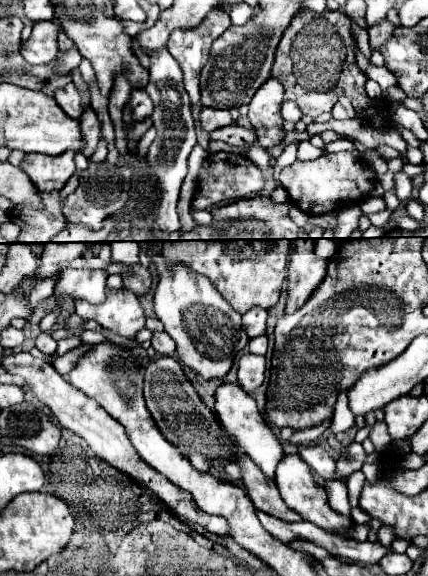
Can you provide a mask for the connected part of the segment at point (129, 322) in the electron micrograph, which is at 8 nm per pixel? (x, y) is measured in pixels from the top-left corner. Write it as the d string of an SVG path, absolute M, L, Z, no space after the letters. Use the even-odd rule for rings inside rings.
M106 289L106 301L94 307L82 299L76 300L76 313L82 319L94 319L100 327L110 329L122 337L134 339L144 327L144 311L138 297L128 289Z

